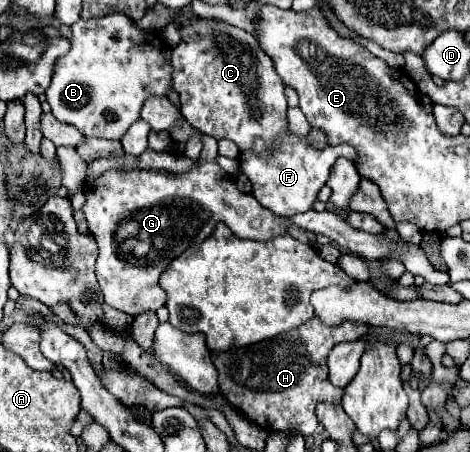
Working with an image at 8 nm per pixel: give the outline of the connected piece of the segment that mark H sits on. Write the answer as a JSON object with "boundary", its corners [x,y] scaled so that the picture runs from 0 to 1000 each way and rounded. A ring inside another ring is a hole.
{"boundary":[[[672,701],[660,706],[655,715],[617,728],[591,746],[528,763],[528,768],[506,768],[506,772],[489,772],[489,777],[460,777],[451,781],[451,799],[455,812],[464,821],[464,847],[468,847],[468,865],[481,878],[481,887],[511,914],[519,914],[532,931],[540,931],[545,940],[570,949],[579,945],[583,954],[604,954],[604,949],[621,949],[634,954],[643,962],[664,962],[677,949],[677,927],[672,927],[672,896],[677,892],[715,892],[723,896],[728,883],[728,861],[706,856],[706,847],[698,843],[698,781],[706,777],[711,763],[728,759],[728,754],[757,754],[770,750],[783,737],[783,719],[774,715],[728,715],[723,723],[689,723]]]}

